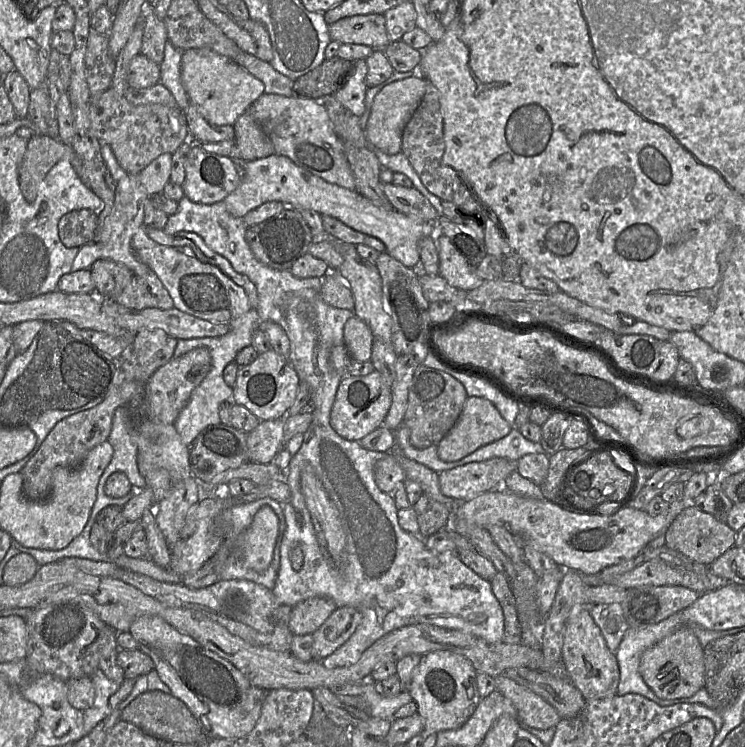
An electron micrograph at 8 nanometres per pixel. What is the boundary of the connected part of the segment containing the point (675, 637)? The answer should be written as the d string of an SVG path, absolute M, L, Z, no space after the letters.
M682 626L646 649L640 658L640 674L661 699L689 698L704 687L703 647L689 626Z

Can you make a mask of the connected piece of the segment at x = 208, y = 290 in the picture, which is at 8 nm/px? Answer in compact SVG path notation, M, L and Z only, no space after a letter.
M157 244L136 251L138 259L146 264L160 279L173 299L174 308L212 324L229 323L232 319L230 299L235 292L235 282L216 266L203 263L190 251Z

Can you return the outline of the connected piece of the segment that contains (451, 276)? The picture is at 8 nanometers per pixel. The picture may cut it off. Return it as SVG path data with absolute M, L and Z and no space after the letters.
M436 231L434 240L439 253L439 275L451 286L470 291L484 282L477 266L470 265L447 236Z

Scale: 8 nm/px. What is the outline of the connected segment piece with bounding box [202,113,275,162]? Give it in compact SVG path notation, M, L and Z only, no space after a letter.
M251 114L241 115L233 125L233 129L234 143L205 143L202 144L203 150L240 162L257 160L275 154L273 143Z

